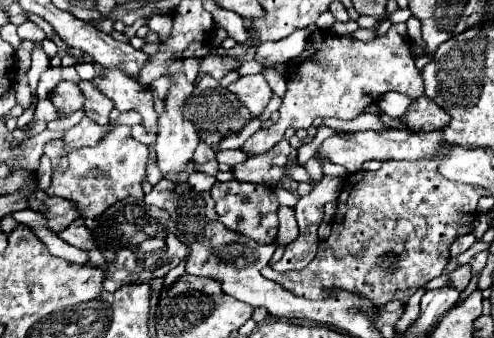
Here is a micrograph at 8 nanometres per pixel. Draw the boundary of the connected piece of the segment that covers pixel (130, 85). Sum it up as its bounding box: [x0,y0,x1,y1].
[91,67,157,131]

